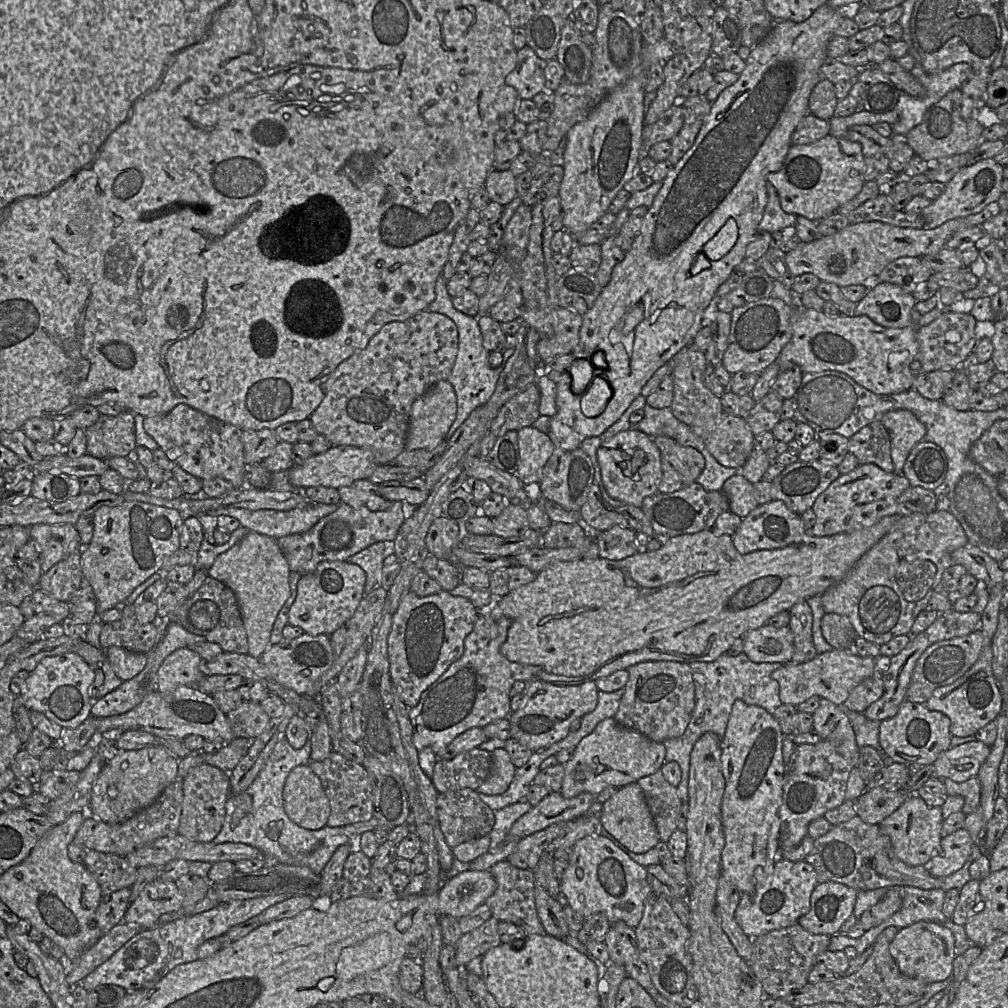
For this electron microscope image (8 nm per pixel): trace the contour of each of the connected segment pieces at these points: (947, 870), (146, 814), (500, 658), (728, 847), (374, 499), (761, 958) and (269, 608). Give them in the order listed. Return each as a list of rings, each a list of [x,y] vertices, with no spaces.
[[[964,828],[942,837],[941,852],[924,866],[933,877],[945,877],[959,870],[971,855],[974,841]]]
[[[177,776],[152,805],[142,809],[122,823],[109,824],[94,816],[87,816],[77,831],[73,842],[86,850],[96,850],[126,857],[159,838],[177,834],[182,810],[183,783],[184,779]]]
[[[480,610],[472,632],[464,640],[462,656],[422,694],[419,703],[410,708],[409,717],[413,725],[413,745],[418,751],[428,747],[438,756],[454,740],[456,736],[473,727],[484,727],[487,724],[508,718],[511,714],[510,690],[517,680],[536,680],[532,668],[518,662],[508,660],[501,654],[500,648],[507,638],[512,620],[506,616],[492,618],[487,610]]]
[[[741,700],[733,703],[732,711],[721,740],[721,771],[725,789],[721,802],[721,823],[725,844],[721,854],[721,874],[740,893],[753,894],[757,888],[755,870],[762,867],[765,877],[774,870],[775,855],[779,849],[779,808],[782,804],[785,763],[782,747],[784,734],[773,715],[759,706],[747,705]]]
[[[359,479],[349,486],[338,488],[340,502],[353,508],[367,507],[371,511],[387,510],[393,502],[380,493],[380,484],[369,479]]]
[[[795,923],[789,927],[773,930],[757,938],[753,938],[752,956],[747,963],[760,981],[765,997],[773,999],[782,998],[807,984],[808,975],[816,964],[817,957],[828,950],[830,937],[825,934],[812,934],[798,923]]]
[[[249,531],[239,542],[218,555],[208,569],[208,576],[229,587],[236,596],[246,630],[248,655],[259,658],[270,645],[271,631],[276,617],[290,597],[289,564],[277,540]]]

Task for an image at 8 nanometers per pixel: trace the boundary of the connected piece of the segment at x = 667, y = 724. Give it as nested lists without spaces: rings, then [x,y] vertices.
[[[647,661],[630,666],[618,711],[613,717],[625,728],[635,730],[654,742],[663,743],[680,737],[689,723],[695,706],[692,670],[687,663]]]

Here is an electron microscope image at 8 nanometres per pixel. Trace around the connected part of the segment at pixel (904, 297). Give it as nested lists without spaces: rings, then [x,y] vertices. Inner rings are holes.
[[[877,279],[865,286],[868,291],[857,303],[855,316],[866,315],[876,324],[887,328],[905,328],[913,324],[911,311],[916,299],[912,293]]]

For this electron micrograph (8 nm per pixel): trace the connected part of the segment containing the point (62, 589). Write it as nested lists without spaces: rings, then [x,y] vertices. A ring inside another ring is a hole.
[[[77,548],[46,573],[42,573],[37,587],[60,601],[70,601],[72,595],[82,587],[81,554],[82,548]]]

